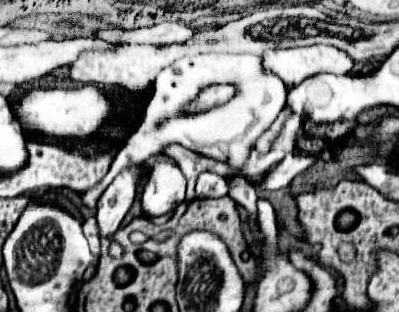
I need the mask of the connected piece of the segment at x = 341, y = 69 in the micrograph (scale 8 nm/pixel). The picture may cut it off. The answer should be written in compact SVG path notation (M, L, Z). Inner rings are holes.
M305 46L305 48L289 48L289 50L269 50L263 56L263 64L271 68L285 84L297 86L307 76L319 72L331 74L347 74L353 68L353 60L333 48L333 46Z

